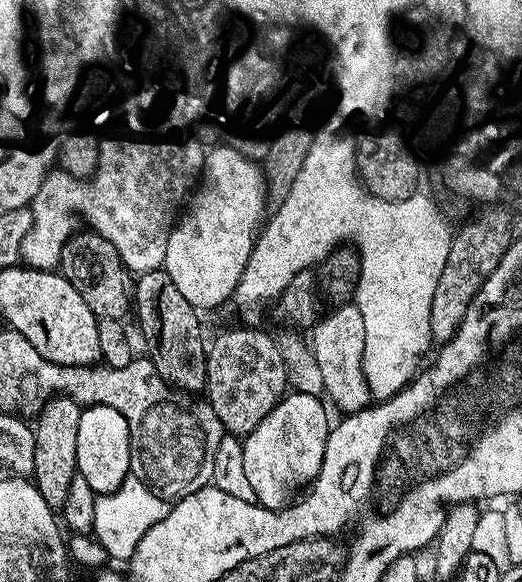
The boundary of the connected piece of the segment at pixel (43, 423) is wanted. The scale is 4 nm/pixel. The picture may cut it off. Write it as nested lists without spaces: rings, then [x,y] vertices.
[[[52,395],[42,403],[43,408],[35,421],[35,466],[32,479],[49,508],[64,507],[67,491],[77,475],[77,435],[82,407],[65,395]]]

